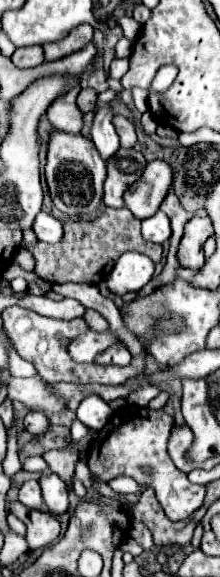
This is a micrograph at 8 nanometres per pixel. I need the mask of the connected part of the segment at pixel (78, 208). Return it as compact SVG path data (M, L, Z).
M52 130L48 140L48 162L46 162L46 182L54 206L68 216L90 216L102 204L102 182L106 180L106 162L92 144L90 138L82 134L70 134Z

